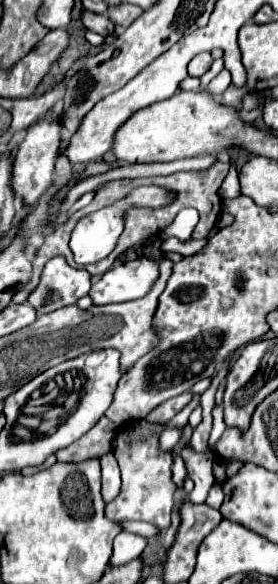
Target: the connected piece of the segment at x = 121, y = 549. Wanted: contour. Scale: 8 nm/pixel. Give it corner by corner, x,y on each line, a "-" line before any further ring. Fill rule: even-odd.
120,532
114,538
114,550
112,550
110,566
124,566
124,564
132,562
134,558
138,558
142,554
144,546
146,546
146,538
134,536
128,532

